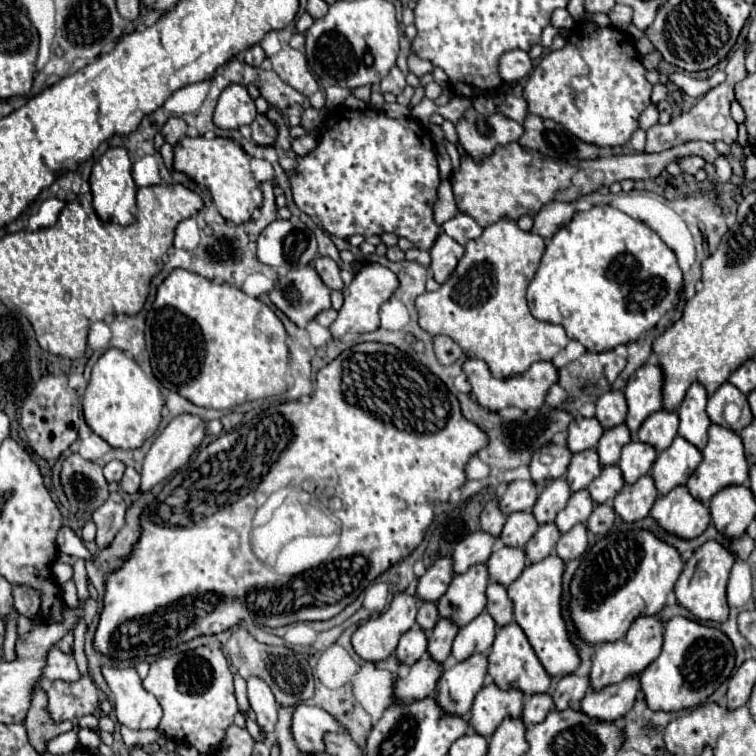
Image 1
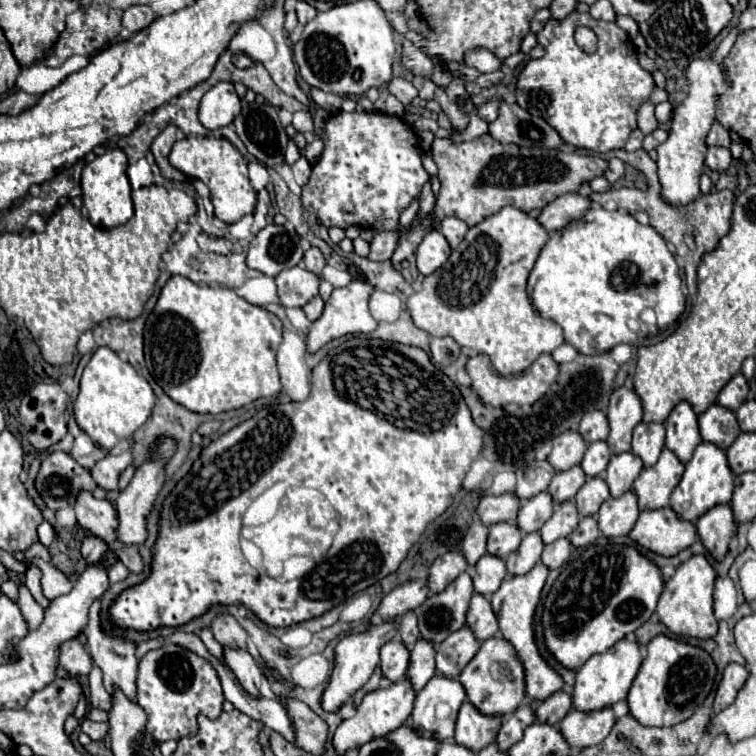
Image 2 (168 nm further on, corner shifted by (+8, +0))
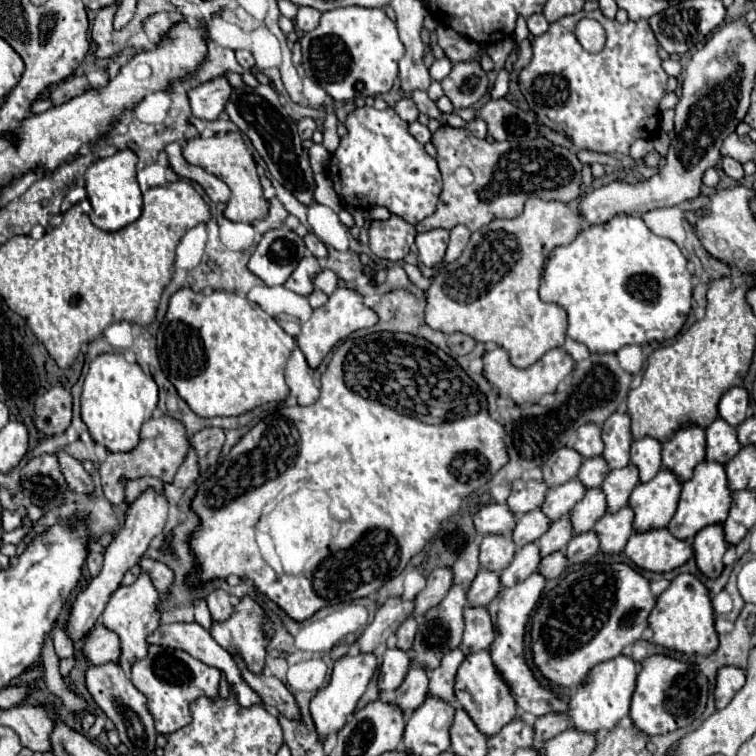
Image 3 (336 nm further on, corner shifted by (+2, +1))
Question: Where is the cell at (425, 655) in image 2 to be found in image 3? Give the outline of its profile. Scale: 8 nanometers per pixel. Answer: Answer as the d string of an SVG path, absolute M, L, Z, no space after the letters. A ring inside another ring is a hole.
M418 665L410 667L408 675L404 677L404 683L396 689L396 699L394 703L402 709L402 711L414 711L416 707L420 707L428 695L428 673L426 669L418 669Z

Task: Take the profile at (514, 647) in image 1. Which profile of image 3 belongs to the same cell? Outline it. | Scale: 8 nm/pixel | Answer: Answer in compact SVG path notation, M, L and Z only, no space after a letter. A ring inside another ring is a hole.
M488 649L472 653L462 661L462 665L456 673L454 691L456 691L456 701L468 711L470 719L476 723L476 727L486 737L496 735L516 715L516 705L514 705L514 697L510 693L510 685L506 685L502 681L502 675L498 673L494 661L490 661L490 651Z

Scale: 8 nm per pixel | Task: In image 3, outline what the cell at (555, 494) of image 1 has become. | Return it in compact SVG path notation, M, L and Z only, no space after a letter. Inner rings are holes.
M538 507L538 509L532 509L530 513L524 513L522 517L518 517L518 523L516 523L512 537L514 537L516 545L522 547L526 543L538 541L546 533L548 527L550 527L550 519Z

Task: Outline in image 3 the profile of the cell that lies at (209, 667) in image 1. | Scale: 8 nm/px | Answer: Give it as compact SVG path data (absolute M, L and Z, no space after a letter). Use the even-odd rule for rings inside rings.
M150 645L148 657L142 661L136 661L132 665L130 675L134 687L142 691L148 699L148 709L154 713L156 721L160 719L158 711L186 711L186 725L190 723L190 703L198 697L218 697L218 683L220 683L220 671L214 667L204 665L202 661L190 657L186 651L180 649L168 649L162 645Z

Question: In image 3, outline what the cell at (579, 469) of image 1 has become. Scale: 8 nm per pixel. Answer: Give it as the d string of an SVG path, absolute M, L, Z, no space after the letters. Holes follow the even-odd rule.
M578 477L570 479L566 485L554 485L554 489L548 489L546 501L542 505L542 511L552 519L560 519L562 515L570 513L570 509L584 497L586 487Z

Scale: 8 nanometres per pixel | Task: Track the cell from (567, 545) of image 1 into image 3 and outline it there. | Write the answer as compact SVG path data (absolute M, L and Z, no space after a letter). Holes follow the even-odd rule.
M560 549L560 551L554 551L550 555L546 555L538 567L538 571L546 577L546 579L552 579L552 577L558 577L564 567L566 567L566 553Z

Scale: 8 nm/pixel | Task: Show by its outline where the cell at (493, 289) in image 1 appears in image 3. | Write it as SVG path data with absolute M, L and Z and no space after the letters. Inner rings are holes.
M538 197L526 201L524 213L520 217L490 221L488 225L472 233L462 255L454 263L444 265L434 277L430 289L426 291L426 309L424 309L426 323L432 329L442 331L446 335L460 331L478 343L494 343L508 351L510 363L518 369L526 369L534 365L546 351L564 345L566 327L568 327L566 311L560 305L544 303L538 297L538 285L540 285L544 261L548 259L550 251L556 245L568 245L570 241L574 241L580 227L582 227L582 217L576 211L568 209L568 205L560 201L542 201Z

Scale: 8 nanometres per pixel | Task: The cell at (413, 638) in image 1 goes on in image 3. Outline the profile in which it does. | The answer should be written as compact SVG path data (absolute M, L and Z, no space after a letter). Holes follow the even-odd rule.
M388 649L382 657L382 665L380 671L382 675L378 677L378 687L380 691L394 691L400 687L400 683L404 681L406 673L410 669L410 657L406 655L406 651L402 649Z

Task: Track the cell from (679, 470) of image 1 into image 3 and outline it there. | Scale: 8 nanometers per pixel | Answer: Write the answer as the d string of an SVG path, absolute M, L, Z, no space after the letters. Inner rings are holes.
M662 467L648 483L638 483L630 495L630 507L636 513L636 531L666 527L676 511L680 491L682 481L666 467Z

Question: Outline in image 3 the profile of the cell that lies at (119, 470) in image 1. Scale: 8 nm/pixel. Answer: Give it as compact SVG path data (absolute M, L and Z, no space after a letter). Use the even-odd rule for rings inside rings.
M158 417L150 419L142 425L140 441L132 451L126 453L108 453L106 461L100 465L100 477L102 477L102 489L110 503L120 505L124 501L124 487L122 479L134 479L134 477L156 477L160 481L172 481L180 463L184 461L188 451L188 439L186 431L180 421L172 417Z

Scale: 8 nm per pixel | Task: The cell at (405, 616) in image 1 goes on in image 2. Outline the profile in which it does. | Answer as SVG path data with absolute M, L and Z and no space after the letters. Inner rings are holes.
M386 622L386 624L378 624L376 628L368 628L362 634L352 634L346 636L344 640L338 642L338 646L334 648L334 670L330 676L330 682L320 698L320 706L326 712L336 712L340 706L352 702L352 696L356 694L356 690L360 690L368 678L372 676L374 668L378 666L378 652L380 648L390 642L396 636L396 626Z

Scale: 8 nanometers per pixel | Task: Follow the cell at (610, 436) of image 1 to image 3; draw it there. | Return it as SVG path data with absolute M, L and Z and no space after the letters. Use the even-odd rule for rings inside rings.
M602 455L598 457L588 457L584 461L584 465L580 467L580 473L578 473L578 479L584 483L586 489L594 489L594 487L600 487L606 473L610 471L610 467L606 465L606 459Z

